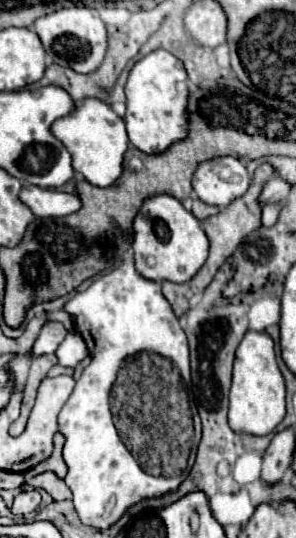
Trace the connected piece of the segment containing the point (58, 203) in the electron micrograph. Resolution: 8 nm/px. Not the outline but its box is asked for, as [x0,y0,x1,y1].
[19,186,81,218]

